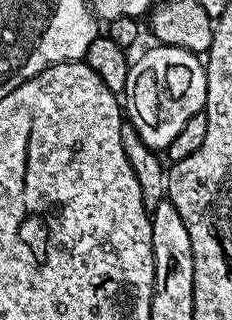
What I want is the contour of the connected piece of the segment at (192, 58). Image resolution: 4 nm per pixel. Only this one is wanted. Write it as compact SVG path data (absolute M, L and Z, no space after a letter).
M161 44L151 47L136 62L128 99L134 105L132 125L140 140L144 140L144 144L155 152L166 152L172 140L176 140L180 128L184 128L192 116L203 113L206 104L206 67L203 59L190 50Z

